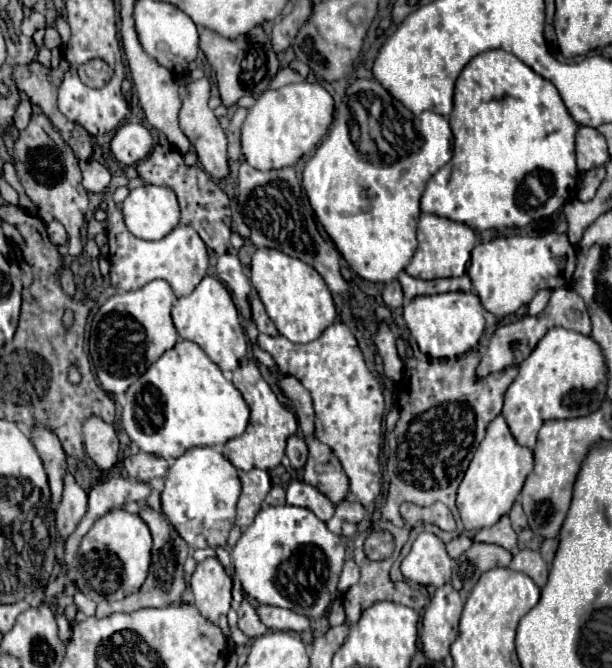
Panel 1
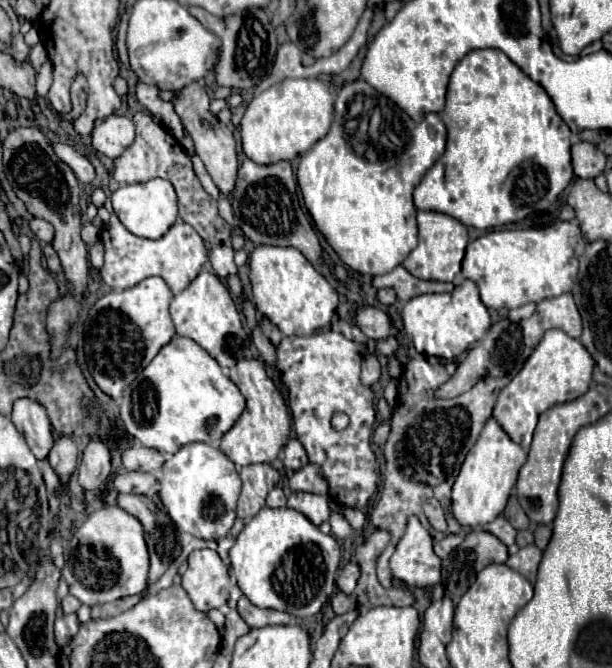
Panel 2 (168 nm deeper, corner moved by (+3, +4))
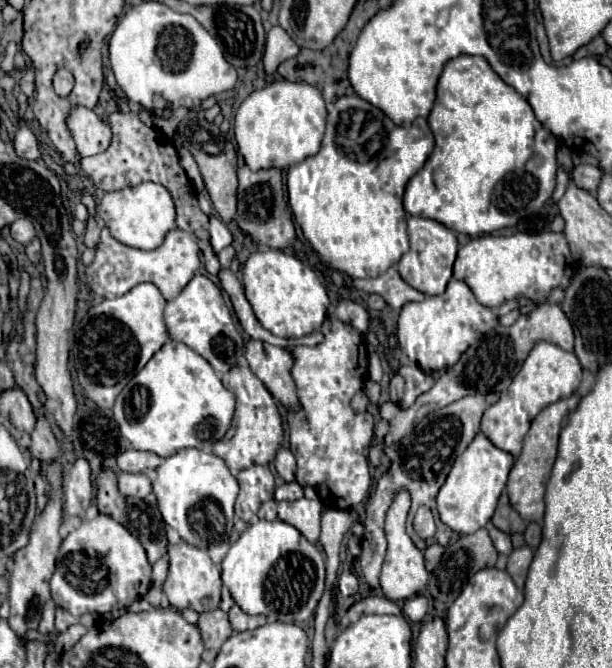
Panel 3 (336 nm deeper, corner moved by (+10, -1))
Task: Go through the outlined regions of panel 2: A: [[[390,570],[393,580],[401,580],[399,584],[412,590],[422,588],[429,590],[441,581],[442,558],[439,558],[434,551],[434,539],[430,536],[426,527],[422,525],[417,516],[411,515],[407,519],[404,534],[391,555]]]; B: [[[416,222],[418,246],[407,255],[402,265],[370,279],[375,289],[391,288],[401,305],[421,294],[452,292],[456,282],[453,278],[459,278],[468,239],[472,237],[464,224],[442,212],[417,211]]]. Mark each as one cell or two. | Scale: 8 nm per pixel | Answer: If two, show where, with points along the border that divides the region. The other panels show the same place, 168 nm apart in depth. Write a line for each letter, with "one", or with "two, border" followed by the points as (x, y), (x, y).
A: one
B: two, border (401, 265), (421, 279), (435, 279), (437, 281), (454, 283)

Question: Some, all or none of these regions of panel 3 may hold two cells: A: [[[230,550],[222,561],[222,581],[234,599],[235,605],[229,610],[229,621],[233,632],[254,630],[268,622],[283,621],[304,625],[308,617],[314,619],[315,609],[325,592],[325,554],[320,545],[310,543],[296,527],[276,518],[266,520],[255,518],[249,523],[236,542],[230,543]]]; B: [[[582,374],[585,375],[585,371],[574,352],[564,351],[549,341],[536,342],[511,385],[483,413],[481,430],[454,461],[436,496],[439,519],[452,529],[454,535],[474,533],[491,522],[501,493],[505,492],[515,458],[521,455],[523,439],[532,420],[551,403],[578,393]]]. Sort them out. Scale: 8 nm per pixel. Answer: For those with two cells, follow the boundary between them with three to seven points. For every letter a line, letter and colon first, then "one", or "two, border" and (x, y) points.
A: two, border (235, 605), (237, 604), (248, 614), (262, 614), (269, 621)
B: two, border (481, 429), (499, 448), (506, 450), (514, 458)

